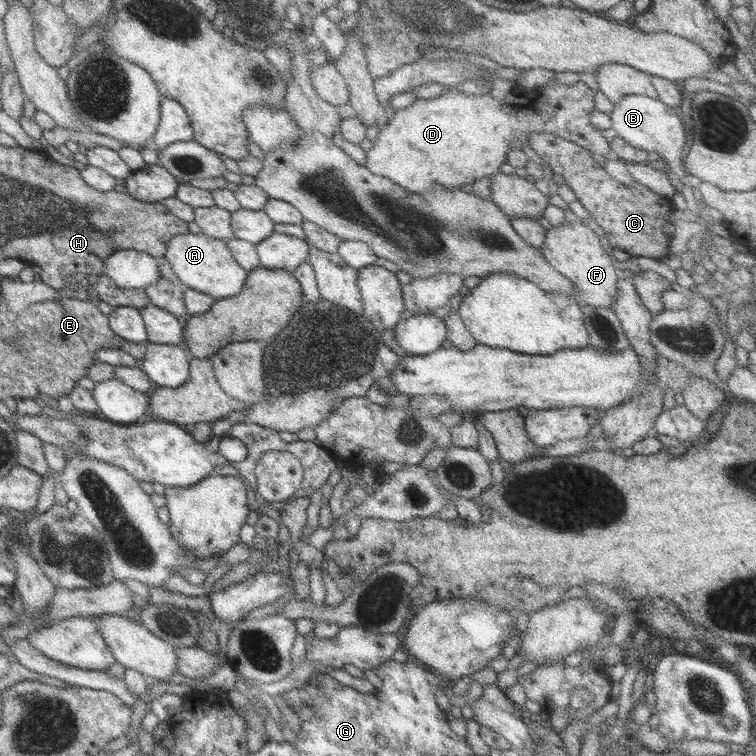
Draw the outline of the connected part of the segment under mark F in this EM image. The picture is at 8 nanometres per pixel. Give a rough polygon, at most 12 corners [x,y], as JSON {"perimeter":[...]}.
{"perimeter":[[580,220],[552,227],[541,253],[580,306],[611,308],[621,274]]}

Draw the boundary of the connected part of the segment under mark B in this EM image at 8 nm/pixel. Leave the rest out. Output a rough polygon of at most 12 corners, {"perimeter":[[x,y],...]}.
{"perimeter":[[626,95],[611,129],[633,148],[656,153],[682,185],[686,130],[680,106]]}

